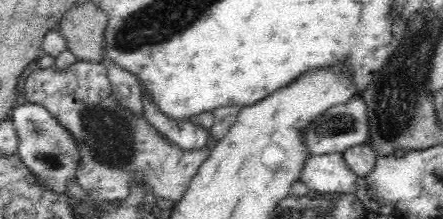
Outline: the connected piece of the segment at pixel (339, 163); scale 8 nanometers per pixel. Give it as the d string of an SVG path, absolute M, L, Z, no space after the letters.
M343 153L313 155L305 160L300 180L310 189L311 195L322 196L328 193L353 193L357 191L357 176L347 167Z

